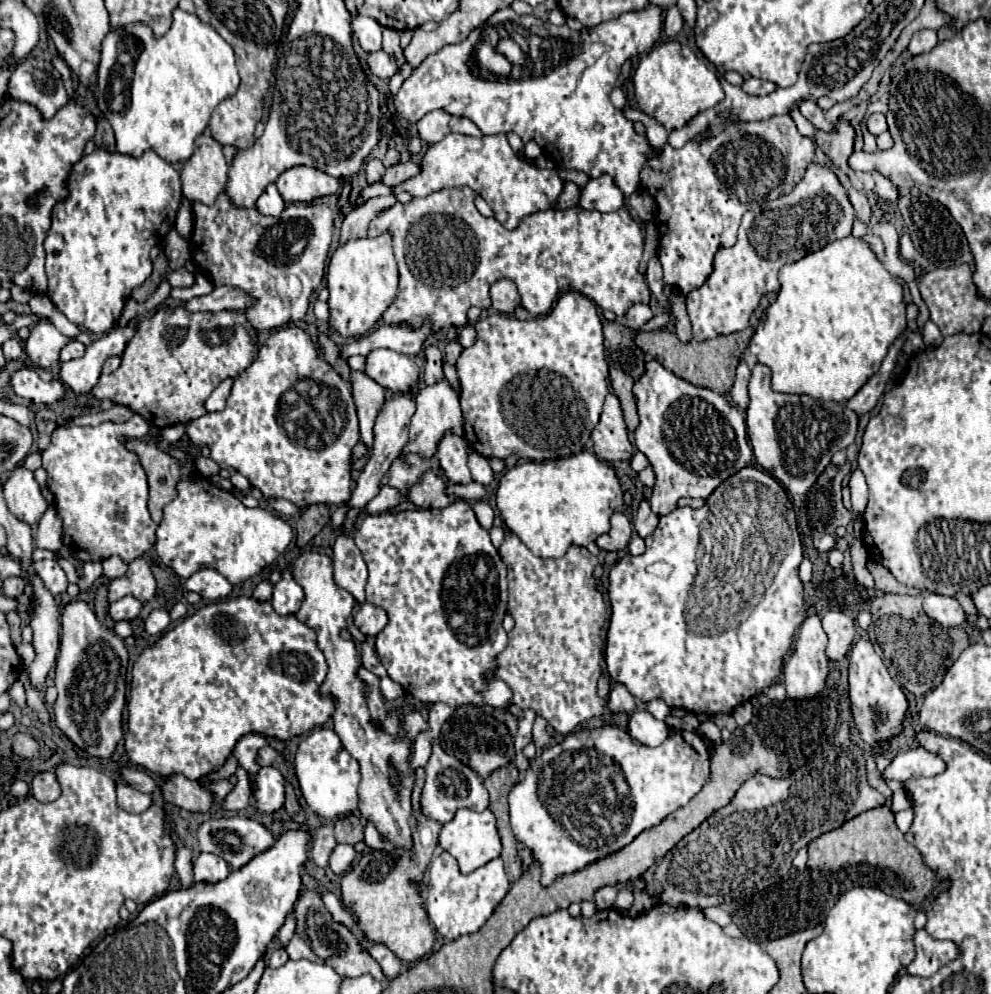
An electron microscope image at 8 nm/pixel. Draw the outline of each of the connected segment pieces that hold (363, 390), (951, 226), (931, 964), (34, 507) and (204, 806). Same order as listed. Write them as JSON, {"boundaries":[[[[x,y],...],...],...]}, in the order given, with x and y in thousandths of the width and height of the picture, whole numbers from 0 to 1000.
{"boundaries":[[[[354,374],[352,384],[360,408],[364,443],[372,451],[376,447],[376,423],[388,404],[388,392],[378,382],[374,382],[368,374]]],[[[911,195],[907,199],[907,209],[911,215],[911,221],[915,225],[917,237],[923,245],[923,252],[933,258],[939,266],[948,268],[948,270],[956,270],[956,268],[964,268],[964,266],[982,266],[982,256],[976,247],[976,239],[972,235],[972,231],[968,229],[968,225],[962,221],[962,217],[958,215],[958,211],[935,199],[935,195]]],[[[925,936],[923,954],[925,954],[925,962],[915,972],[915,978],[921,982],[931,982],[931,984],[941,982],[952,970],[956,970],[960,964],[968,962],[964,950],[948,948],[943,944],[939,944],[933,936]]],[[[19,469],[7,481],[3,489],[3,497],[11,517],[29,529],[37,527],[47,513],[47,505],[41,499],[41,493],[33,481],[33,475],[25,473],[23,469]]],[[[183,779],[173,781],[164,789],[162,797],[169,807],[175,807],[177,811],[187,813],[191,817],[211,819],[217,813],[217,801],[211,795],[207,795],[201,787],[193,787]]]]}

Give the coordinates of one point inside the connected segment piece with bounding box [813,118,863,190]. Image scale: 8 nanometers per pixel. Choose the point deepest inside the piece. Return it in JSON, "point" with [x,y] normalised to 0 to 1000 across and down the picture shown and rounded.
{"point":[845,148]}

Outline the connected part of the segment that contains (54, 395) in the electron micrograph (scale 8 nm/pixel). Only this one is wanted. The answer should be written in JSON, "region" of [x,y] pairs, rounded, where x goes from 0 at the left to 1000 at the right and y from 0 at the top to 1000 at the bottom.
{"region":[[[29,368],[15,372],[11,376],[9,388],[17,398],[27,400],[37,408],[53,408],[53,406],[64,404],[68,400],[68,388],[62,382],[45,384]]]}

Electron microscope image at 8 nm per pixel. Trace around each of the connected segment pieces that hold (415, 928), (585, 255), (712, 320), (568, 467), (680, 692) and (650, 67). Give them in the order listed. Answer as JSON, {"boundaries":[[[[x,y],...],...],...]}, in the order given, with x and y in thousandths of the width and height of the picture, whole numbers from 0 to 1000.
{"boundaries":[[[[423,773],[419,777],[419,791],[415,801],[417,815],[413,821],[417,851],[391,853],[388,863],[380,863],[380,857],[372,857],[344,885],[346,909],[356,915],[360,928],[364,930],[366,938],[370,938],[372,946],[388,950],[407,968],[425,966],[437,956],[437,950],[439,950],[439,936],[433,930],[433,924],[429,918],[429,905],[425,897],[427,897],[427,883],[429,883],[431,871],[441,851],[445,829],[431,825],[423,815],[423,797],[427,793],[427,785],[429,785],[429,777],[427,773]]],[[[471,187],[449,189],[429,199],[417,199],[413,205],[399,203],[395,209],[382,213],[372,225],[372,237],[382,233],[397,235],[397,249],[403,268],[403,294],[397,306],[388,312],[388,326],[425,326],[435,318],[439,334],[451,328],[469,328],[471,312],[475,308],[493,310],[493,288],[504,280],[516,280],[522,286],[528,308],[538,318],[556,314],[558,304],[570,294],[584,294],[600,304],[608,312],[617,312],[623,318],[631,318],[637,306],[655,306],[657,294],[651,280],[643,274],[649,258],[649,235],[645,225],[637,219],[629,207],[621,213],[592,213],[584,209],[572,211],[548,211],[530,217],[522,229],[512,231],[499,219],[489,219],[479,209],[479,193]]],[[[818,165],[800,193],[750,217],[742,247],[728,249],[721,256],[719,276],[713,284],[691,298],[699,340],[709,344],[726,336],[752,332],[770,296],[788,290],[784,284],[786,270],[828,252],[841,241],[857,237],[861,219],[861,207],[839,169]]],[[[584,455],[574,461],[562,461],[552,465],[528,465],[512,473],[502,491],[502,511],[508,519],[514,535],[522,537],[526,545],[544,561],[564,561],[574,549],[592,549],[602,539],[615,535],[615,521],[623,509],[629,507],[629,491],[621,473],[604,463],[598,455]]],[[[752,469],[744,477],[728,485],[721,495],[711,503],[711,509],[705,513],[683,511],[673,519],[665,521],[665,529],[651,543],[653,553],[647,559],[629,559],[615,575],[615,604],[617,604],[617,628],[613,636],[610,666],[613,676],[619,684],[633,690],[633,694],[647,706],[669,704],[675,712],[689,712],[703,718],[730,718],[738,716],[744,708],[760,702],[762,698],[776,692],[790,672],[790,660],[796,656],[800,640],[812,620],[812,602],[810,586],[806,584],[806,567],[810,565],[810,549],[804,533],[804,521],[800,507],[792,491],[776,477],[764,469]]],[[[671,40],[647,54],[645,66],[639,74],[639,85],[645,109],[673,131],[691,127],[701,115],[724,107],[732,97],[724,74],[715,70],[695,46],[689,46],[683,40]]]]}

